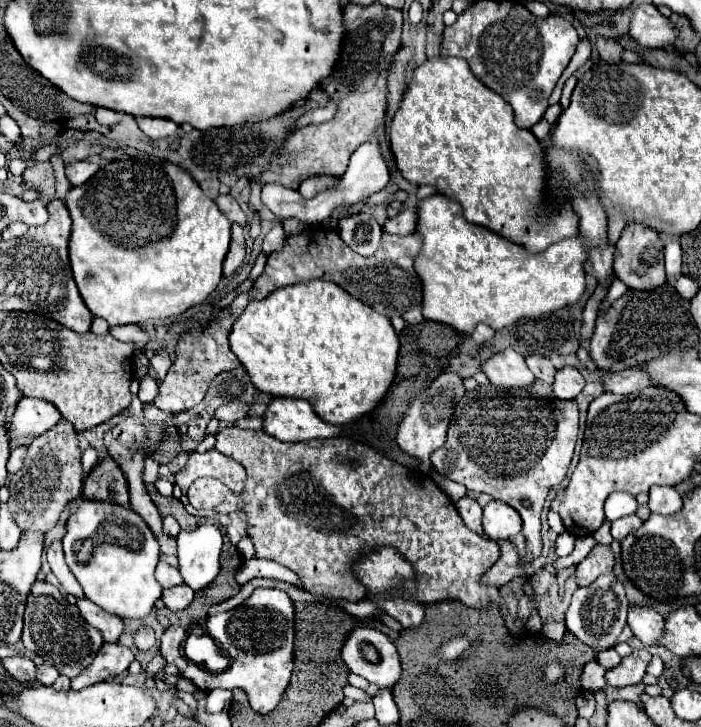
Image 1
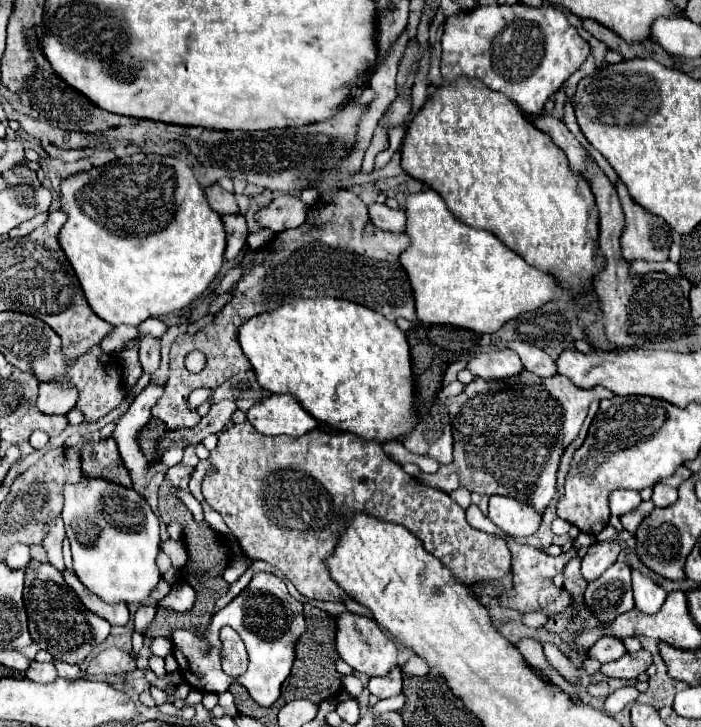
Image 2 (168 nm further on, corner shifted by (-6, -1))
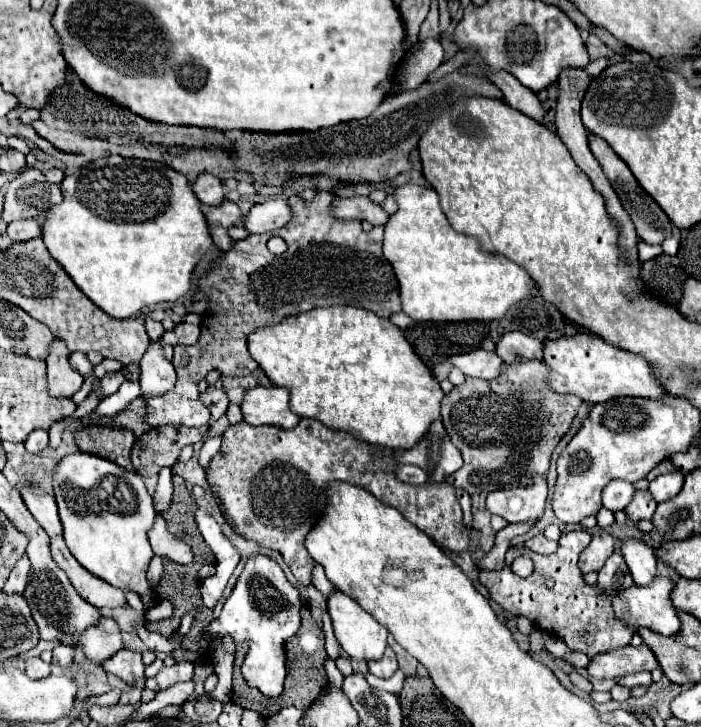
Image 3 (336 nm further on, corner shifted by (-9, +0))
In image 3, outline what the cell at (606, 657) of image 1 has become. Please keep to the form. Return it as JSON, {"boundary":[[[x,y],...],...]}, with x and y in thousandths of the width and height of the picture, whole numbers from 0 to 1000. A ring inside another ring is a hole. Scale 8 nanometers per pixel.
{"boundary":[[[809,730],[797,739],[797,752],[795,761],[789,763],[769,763],[749,752],[743,755],[729,752],[720,766],[723,774],[729,774],[738,763],[755,763],[763,774],[763,785],[752,796],[743,796],[723,777],[715,785],[686,785],[683,799],[698,810],[700,824],[712,829],[720,840],[752,849],[766,865],[780,868],[783,873],[806,882],[812,893],[826,893],[835,901],[849,904],[852,898],[860,898],[866,893],[892,890],[897,887],[906,871],[903,862],[892,862],[886,854],[877,851],[872,838],[872,821],[854,813],[852,805],[837,805],[832,788],[823,780],[826,761],[840,750],[840,744],[843,744],[840,730]],[[780,794],[792,799],[789,807],[777,805]],[[869,843],[872,843],[872,854],[869,854]],[[832,868],[837,871],[837,879],[826,876],[826,871]]]}

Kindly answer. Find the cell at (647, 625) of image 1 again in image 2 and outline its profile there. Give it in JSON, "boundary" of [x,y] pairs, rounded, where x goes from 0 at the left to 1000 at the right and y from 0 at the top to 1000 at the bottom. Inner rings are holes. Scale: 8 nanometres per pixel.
{"boundary":[[[907,784],[902,787],[902,812],[904,812],[904,828],[910,839],[924,847],[939,842],[939,836],[944,836],[950,825],[950,814]]]}

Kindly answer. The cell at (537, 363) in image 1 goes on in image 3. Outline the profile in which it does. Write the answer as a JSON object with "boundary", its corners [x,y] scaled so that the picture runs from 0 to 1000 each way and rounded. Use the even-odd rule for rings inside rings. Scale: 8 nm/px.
{"boundary":[[[726,455],[706,475],[706,486],[720,499],[757,497],[757,494],[772,497],[775,494],[775,472],[749,461],[749,458],[743,458],[743,455]]]}

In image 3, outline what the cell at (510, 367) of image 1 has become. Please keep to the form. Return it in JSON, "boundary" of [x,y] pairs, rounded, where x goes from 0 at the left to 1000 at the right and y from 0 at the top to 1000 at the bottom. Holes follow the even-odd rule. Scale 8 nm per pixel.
{"boundary":[[[675,480],[669,486],[646,488],[641,491],[646,505],[658,508],[666,519],[686,519],[686,521],[703,521],[712,516],[718,497],[706,483],[692,483],[692,480]]]}

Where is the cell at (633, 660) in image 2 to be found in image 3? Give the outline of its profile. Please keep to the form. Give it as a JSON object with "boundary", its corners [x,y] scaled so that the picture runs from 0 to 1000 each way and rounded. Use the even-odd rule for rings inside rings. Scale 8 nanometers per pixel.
{"boundary":[[[917,884],[912,890],[894,887],[886,893],[866,895],[863,901],[846,904],[837,915],[837,926],[854,934],[874,934],[874,931],[886,931],[894,926],[932,923],[934,917],[940,917],[940,912],[932,895]]]}

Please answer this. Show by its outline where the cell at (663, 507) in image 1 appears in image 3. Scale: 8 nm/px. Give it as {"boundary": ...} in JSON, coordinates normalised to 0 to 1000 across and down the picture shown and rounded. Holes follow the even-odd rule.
{"boundary":[[[960,648],[954,653],[940,653],[934,662],[926,664],[926,678],[932,681],[932,686],[937,692],[951,689],[957,684],[963,684],[974,670],[974,651],[971,648]]]}

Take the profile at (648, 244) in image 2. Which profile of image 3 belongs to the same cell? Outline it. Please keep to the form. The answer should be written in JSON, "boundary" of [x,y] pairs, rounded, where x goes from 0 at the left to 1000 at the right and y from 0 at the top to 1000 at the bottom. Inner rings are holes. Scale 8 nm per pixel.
{"boundary":[[[840,186],[840,202],[843,202],[843,210],[846,216],[854,221],[860,238],[866,241],[869,252],[877,257],[877,265],[880,271],[886,274],[886,282],[892,285],[892,290],[897,293],[900,304],[906,307],[906,315],[909,315],[909,323],[920,331],[920,334],[929,334],[929,337],[940,337],[951,323],[957,323],[957,304],[954,298],[946,293],[946,287],[934,279],[934,274],[929,274],[926,265],[917,263],[917,257],[909,252],[906,241],[897,235],[897,230],[886,221],[886,216],[866,199],[863,191],[852,188],[852,186]]]}

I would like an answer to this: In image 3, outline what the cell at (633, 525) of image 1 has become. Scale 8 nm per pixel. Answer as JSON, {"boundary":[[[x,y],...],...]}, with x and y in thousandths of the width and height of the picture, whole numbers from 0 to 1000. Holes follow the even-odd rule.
{"boundary":[[[906,675],[897,697],[892,697],[892,706],[903,719],[909,719],[914,714],[929,714],[934,706],[934,697],[937,697],[937,689],[929,684],[926,675]]]}

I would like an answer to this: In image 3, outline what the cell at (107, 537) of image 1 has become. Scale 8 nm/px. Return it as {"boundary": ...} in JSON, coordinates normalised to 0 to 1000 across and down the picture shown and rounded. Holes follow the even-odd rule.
{"boundary":[[[110,620],[93,626],[81,637],[76,651],[76,681],[101,763],[124,785],[161,807],[187,810],[198,818],[210,816],[213,802],[207,788],[218,769],[210,730],[218,722],[221,700],[201,653],[178,648],[141,626]]]}

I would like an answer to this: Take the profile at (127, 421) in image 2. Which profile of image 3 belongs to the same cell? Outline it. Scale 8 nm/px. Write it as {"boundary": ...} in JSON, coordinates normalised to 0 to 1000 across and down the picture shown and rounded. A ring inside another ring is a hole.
{"boundary":[[[218,469],[201,494],[201,543],[233,543],[250,530],[250,508],[233,488],[230,469]]]}

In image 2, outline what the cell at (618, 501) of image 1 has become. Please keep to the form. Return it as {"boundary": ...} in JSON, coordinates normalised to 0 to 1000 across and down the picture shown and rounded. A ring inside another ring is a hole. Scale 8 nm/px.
{"boundary":[[[876,674],[867,691],[870,691],[870,704],[876,710],[890,710],[896,704],[904,704],[904,699],[910,699],[916,685],[904,674]]]}

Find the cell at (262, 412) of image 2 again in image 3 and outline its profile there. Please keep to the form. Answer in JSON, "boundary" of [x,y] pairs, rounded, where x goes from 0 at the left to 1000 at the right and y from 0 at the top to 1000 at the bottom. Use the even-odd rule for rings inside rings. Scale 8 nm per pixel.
{"boundary":[[[361,532],[350,538],[344,571],[355,585],[418,590],[427,582],[427,574],[412,563],[412,538],[404,532]]]}

